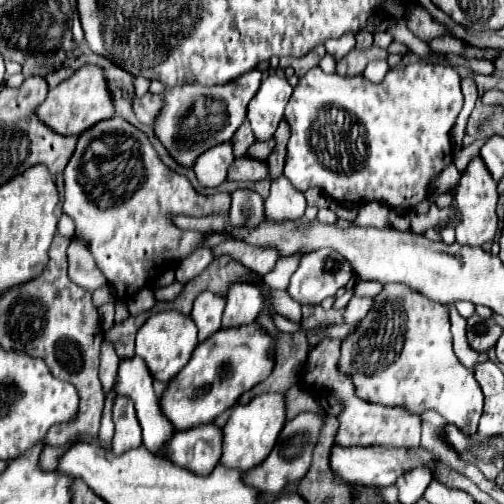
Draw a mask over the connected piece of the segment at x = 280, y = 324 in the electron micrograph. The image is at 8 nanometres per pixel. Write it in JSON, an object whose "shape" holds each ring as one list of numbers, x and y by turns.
{"shape":[[273,312,273,319,275,320,275,325,281,330,281,332,294,334,302,329,299,323,291,321,275,312]]}

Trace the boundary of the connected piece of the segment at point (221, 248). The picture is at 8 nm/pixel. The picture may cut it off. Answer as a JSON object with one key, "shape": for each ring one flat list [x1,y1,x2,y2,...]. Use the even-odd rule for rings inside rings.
{"shape":[[221,242,219,246,215,246,215,256,221,254,229,254,235,260,239,260,243,266,249,266,253,272,257,272,259,276,265,276,267,272,271,272,275,268,277,258,277,250,269,250,263,246,249,246,245,242]]}

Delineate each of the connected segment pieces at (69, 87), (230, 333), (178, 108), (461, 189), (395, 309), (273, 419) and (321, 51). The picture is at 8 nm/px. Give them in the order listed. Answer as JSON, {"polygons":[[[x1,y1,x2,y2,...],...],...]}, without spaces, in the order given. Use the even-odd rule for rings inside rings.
{"polygons":[[[87,64,81,66,79,70,75,70,75,74,67,80,63,80,57,88,49,90,45,102,37,108,37,116,55,132,59,134,81,134,83,130,87,130,89,126,93,126,99,120,111,118,115,114,115,104,113,104,113,96,107,88,107,78,105,78,105,70,101,66,95,64]],[[255,324,221,328,205,342,201,342,201,346,197,346,189,366,185,366,185,370,181,370,181,374,169,382,159,400,163,414,177,432,213,422,219,414,237,404,243,392,251,390,257,382,263,382,269,376,273,370,273,354,269,348,273,348,271,338]],[[251,70,249,74,225,84,225,86,197,86,197,84,185,84,185,86,175,86,167,88,163,94,163,110,155,122,155,134,157,138,165,144,165,148,171,152,171,156,183,164,183,166,193,166,197,156,201,156,205,150,209,150,215,144,231,140,235,130,243,124,247,116,247,104,249,100,257,94,261,84,261,72],[199,98,205,98,207,102,223,102,225,110,193,110,195,102]],[[481,156,471,158,469,166,461,174,461,180,455,192,455,202,461,212,461,224,455,228,455,234,457,234,455,242,469,244,469,246,483,246,485,242,491,242,495,238,497,222,499,222,495,212,497,196,499,196,497,182,493,182,493,176,489,174,489,170,485,170,485,162,481,162]],[[385,284,385,288,381,290,381,294,375,296,375,306,373,310,369,310,369,314,359,322,355,334,347,336,343,346,341,346,341,360,339,360,339,368,347,374,353,376,353,382,357,386,357,396,359,398,365,398,369,402,375,402,375,404,383,404,383,406,403,406,407,408,409,412,415,412,415,414,421,414,425,410,437,410,447,422,455,424,459,430,463,430,465,434,475,434,477,432,477,424,479,424,479,418,481,418,481,412,483,412,483,394,481,394,481,386,477,386,477,380,473,378,473,370,465,368,459,358,455,356,453,348,451,348,451,330,449,330,449,312,445,308,445,304,437,304,429,298,425,298,423,294,411,290,409,286,405,284]],[[261,394,255,396,249,404,237,404,227,424,223,426,223,456,219,462,239,472,251,470,269,456,283,424,285,424,285,398,281,394]],[[317,46,317,48,311,50,305,58,297,58,297,60,295,60,295,58,287,58,287,64,295,68,295,74,297,74,299,78,303,78,303,68,305,68,305,72,311,70,313,66,319,64,319,60,321,60,325,54,327,54,325,48,323,48,323,46]]]}

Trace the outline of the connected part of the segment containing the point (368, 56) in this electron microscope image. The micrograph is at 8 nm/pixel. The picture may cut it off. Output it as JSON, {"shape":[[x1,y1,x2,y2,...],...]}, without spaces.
{"shape":[[367,48,367,50,351,50,347,58,339,60,337,62,337,74,345,74,345,76,353,76,353,74,361,74,365,70,365,66,371,62,371,60,379,60,379,58,387,58,387,50,383,48]]}

